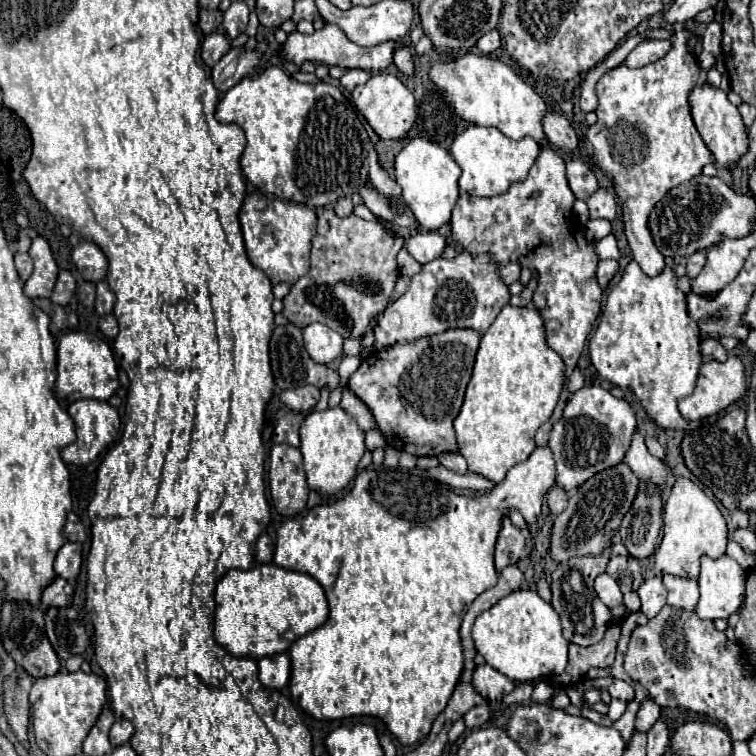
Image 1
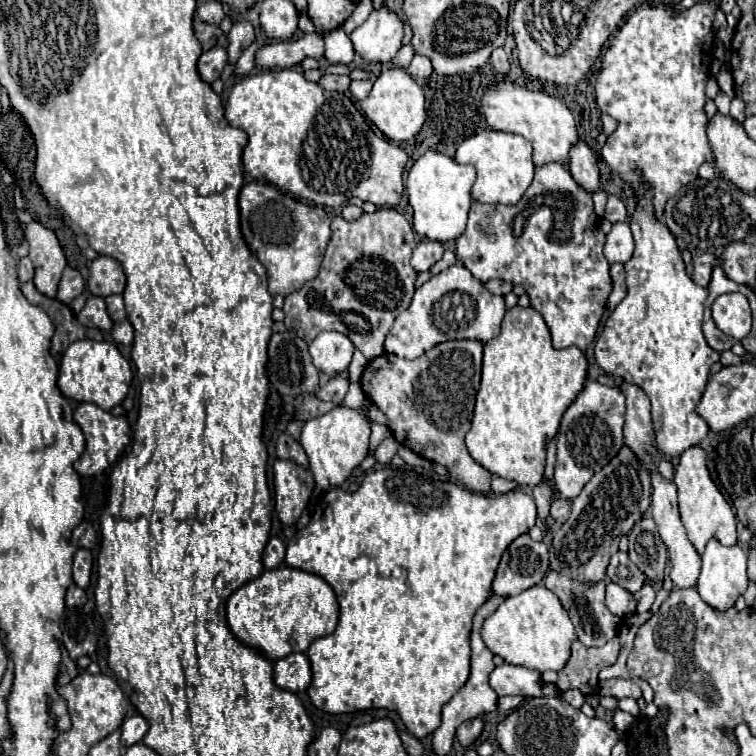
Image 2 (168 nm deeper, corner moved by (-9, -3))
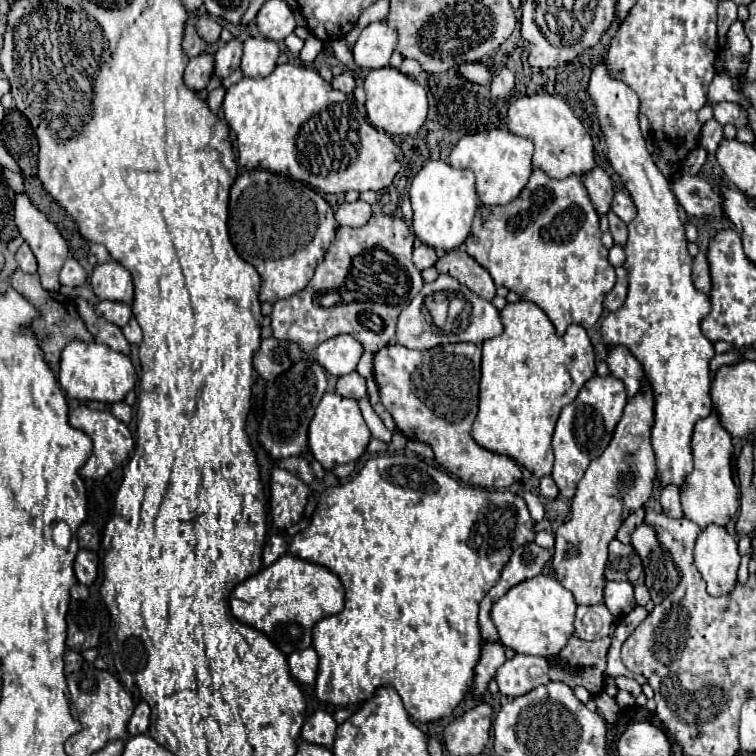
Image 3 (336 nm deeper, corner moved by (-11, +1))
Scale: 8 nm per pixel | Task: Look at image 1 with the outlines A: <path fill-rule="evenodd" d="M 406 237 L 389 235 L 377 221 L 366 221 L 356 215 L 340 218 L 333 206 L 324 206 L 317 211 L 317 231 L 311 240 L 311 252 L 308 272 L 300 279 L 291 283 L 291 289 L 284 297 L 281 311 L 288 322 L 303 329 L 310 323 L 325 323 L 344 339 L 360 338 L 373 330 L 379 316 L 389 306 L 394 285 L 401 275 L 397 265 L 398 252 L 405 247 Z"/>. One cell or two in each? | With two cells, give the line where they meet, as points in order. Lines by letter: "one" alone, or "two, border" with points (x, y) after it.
A: one

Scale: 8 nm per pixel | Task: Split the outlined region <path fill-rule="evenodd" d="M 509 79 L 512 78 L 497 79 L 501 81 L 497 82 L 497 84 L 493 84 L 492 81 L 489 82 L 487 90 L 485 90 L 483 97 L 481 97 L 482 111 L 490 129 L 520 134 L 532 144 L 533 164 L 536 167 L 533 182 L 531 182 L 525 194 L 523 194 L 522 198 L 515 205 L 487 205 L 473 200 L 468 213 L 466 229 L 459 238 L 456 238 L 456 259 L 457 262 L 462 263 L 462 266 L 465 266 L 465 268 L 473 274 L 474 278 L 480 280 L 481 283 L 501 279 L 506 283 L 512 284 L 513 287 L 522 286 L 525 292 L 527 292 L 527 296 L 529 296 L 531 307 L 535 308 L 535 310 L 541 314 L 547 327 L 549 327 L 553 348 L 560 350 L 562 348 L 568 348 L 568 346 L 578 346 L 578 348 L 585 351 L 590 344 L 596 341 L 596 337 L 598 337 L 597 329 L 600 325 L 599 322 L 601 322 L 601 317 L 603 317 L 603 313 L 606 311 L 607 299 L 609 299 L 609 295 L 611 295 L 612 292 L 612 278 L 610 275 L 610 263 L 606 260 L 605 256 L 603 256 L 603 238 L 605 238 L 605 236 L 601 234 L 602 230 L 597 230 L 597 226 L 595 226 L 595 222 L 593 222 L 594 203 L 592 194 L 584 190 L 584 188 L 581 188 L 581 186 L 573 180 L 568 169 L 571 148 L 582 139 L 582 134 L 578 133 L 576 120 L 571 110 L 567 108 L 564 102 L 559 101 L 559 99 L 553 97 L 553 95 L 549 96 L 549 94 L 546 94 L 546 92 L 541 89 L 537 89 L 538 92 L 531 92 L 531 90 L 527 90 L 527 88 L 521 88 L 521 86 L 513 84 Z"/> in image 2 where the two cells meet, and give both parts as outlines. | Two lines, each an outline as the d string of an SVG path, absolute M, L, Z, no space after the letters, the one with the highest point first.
M511 77L497 79L497 84L489 82L481 97L482 111L490 129L520 134L532 144L533 164L535 167L558 162L568 167L572 146L582 139L578 133L576 120L567 105L558 98L549 96L541 89L531 92L511 82Z
M551 162L536 167L533 182L515 205L487 205L472 201L466 229L456 238L456 259L481 283L501 279L512 286L522 286L530 305L545 320L553 348L578 346L586 350L598 337L597 329L612 292L610 263L603 256L603 234L593 222L592 194L571 177L568 167Z

